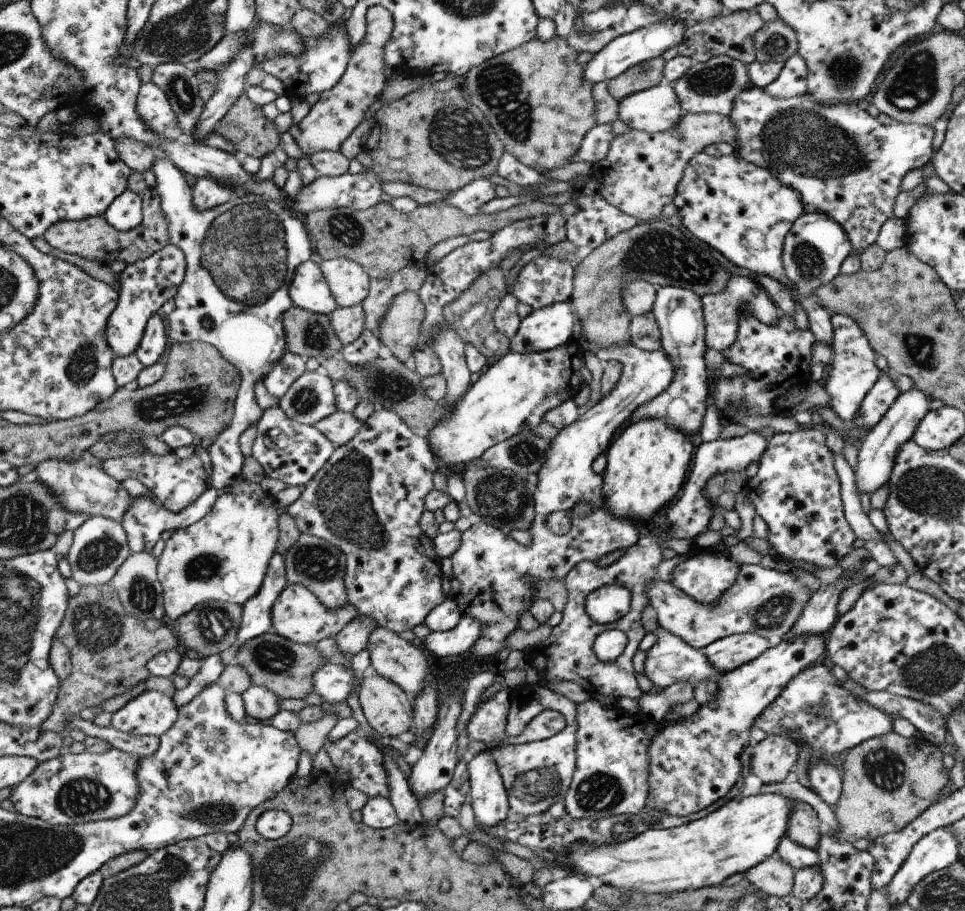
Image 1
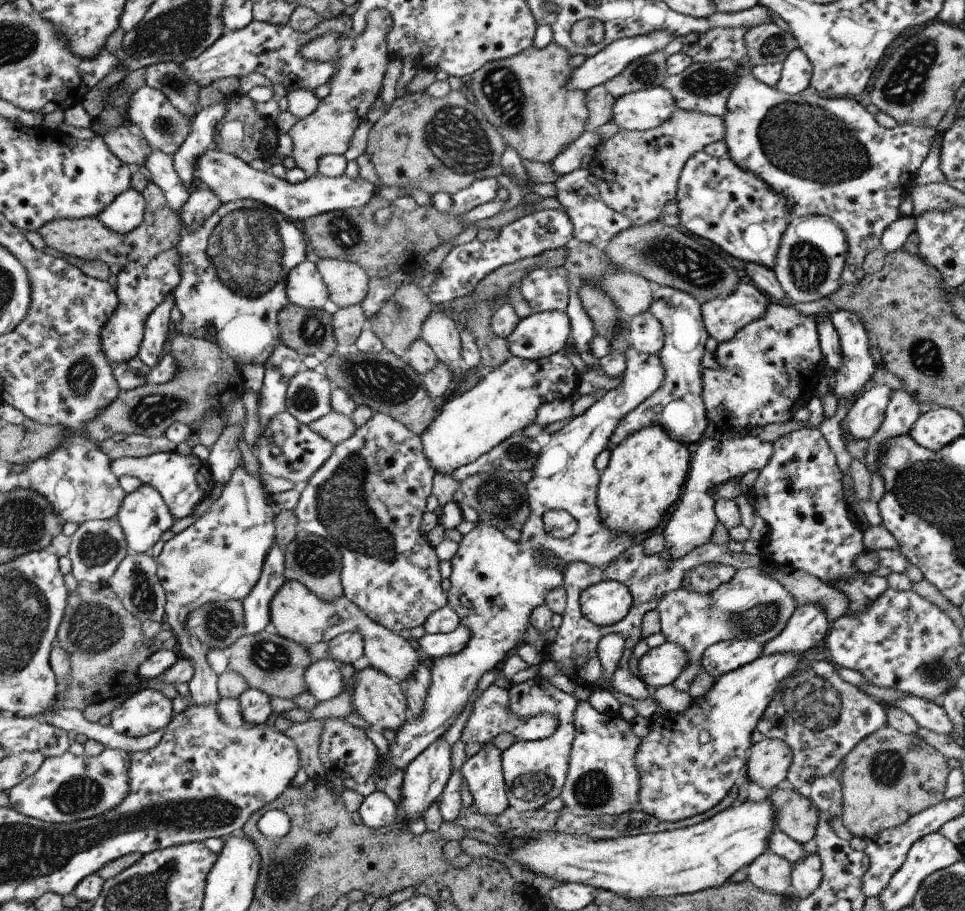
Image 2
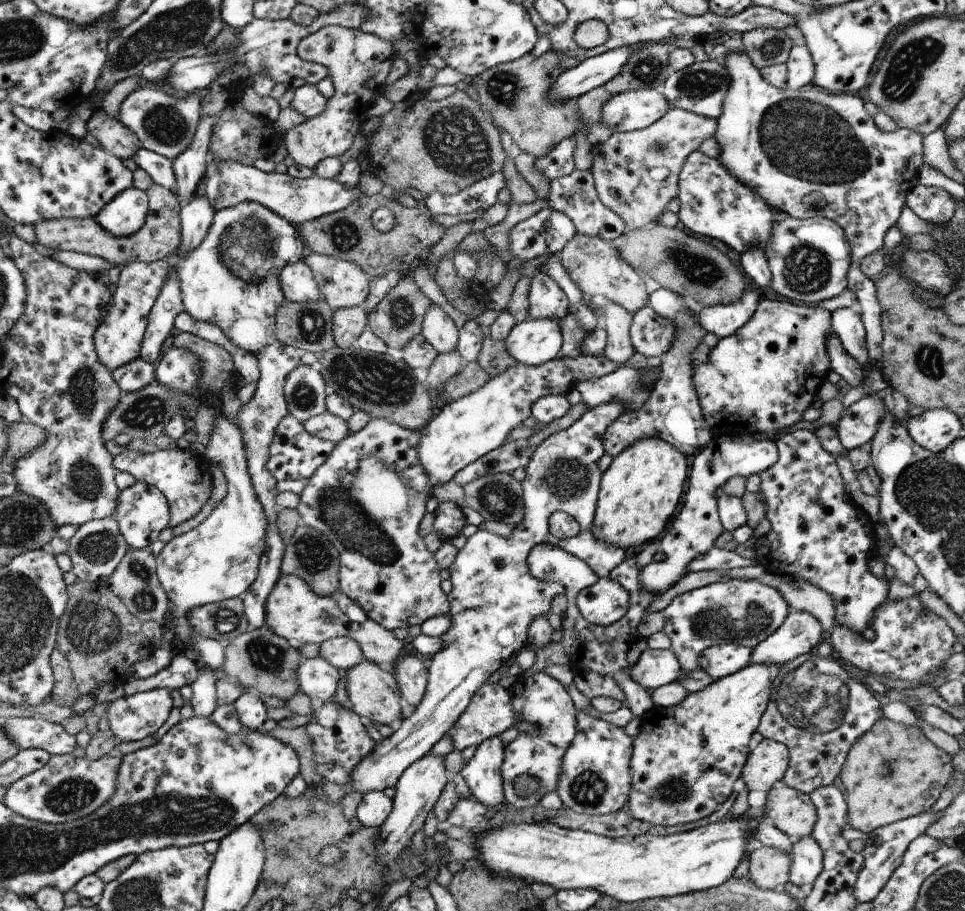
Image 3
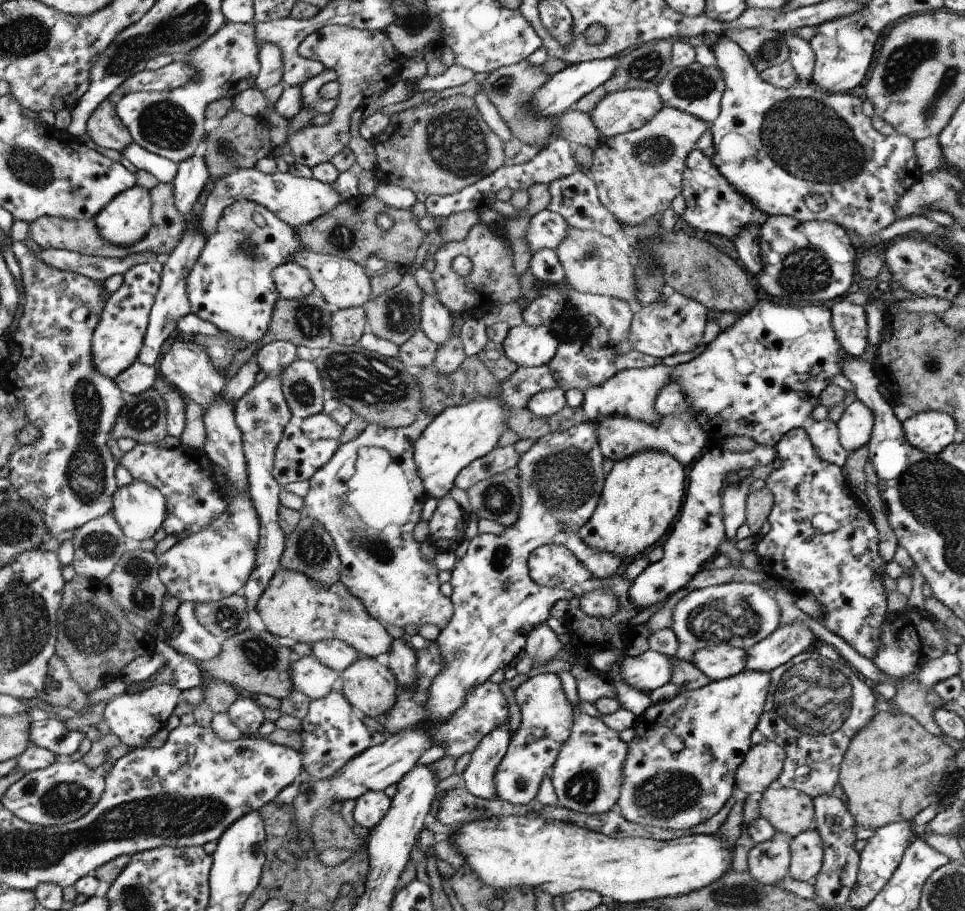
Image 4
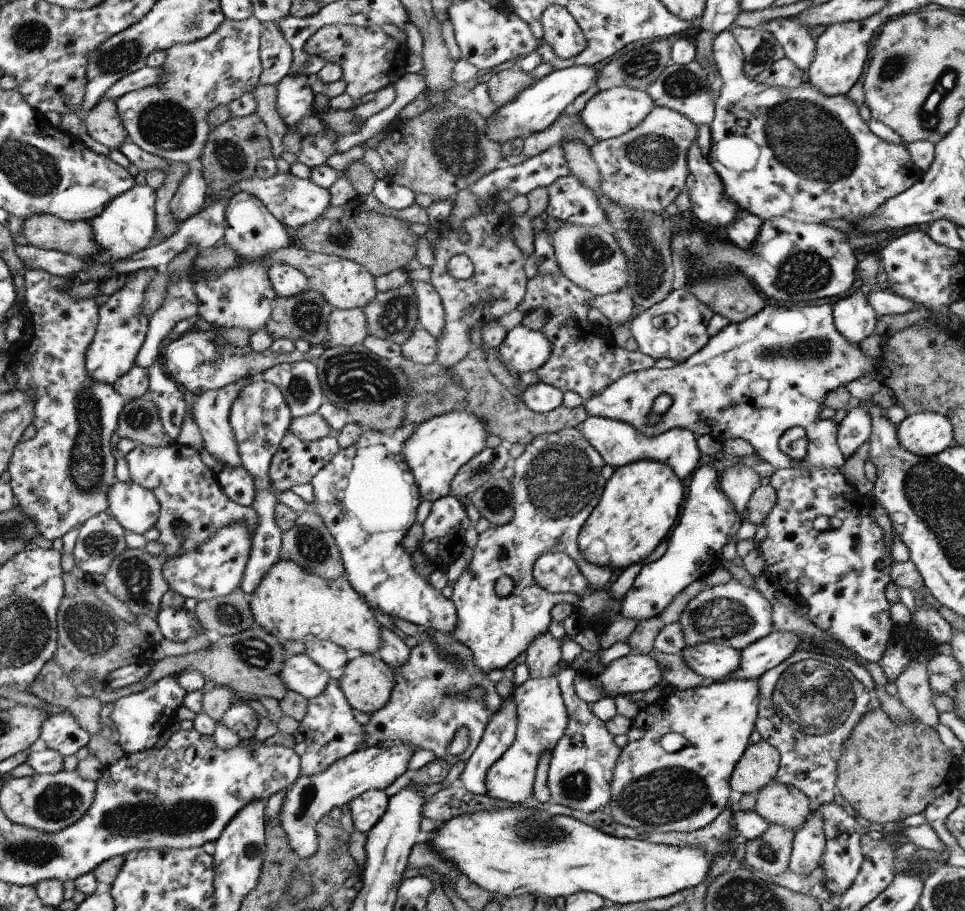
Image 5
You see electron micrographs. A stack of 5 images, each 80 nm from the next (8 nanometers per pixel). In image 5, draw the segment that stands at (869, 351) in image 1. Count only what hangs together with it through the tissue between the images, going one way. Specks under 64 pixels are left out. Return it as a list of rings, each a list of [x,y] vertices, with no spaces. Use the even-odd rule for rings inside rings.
[[[859,290],[849,296],[846,294],[832,305],[835,327],[851,343],[860,344],[874,333],[878,316],[868,303],[869,294]]]

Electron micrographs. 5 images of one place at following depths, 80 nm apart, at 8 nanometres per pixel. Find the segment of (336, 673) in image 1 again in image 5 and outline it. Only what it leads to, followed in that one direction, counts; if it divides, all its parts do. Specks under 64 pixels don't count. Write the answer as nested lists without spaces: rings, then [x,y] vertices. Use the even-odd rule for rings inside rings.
[[[306,653],[289,655],[283,662],[279,675],[288,690],[297,692],[307,699],[320,694],[333,676],[318,666]]]

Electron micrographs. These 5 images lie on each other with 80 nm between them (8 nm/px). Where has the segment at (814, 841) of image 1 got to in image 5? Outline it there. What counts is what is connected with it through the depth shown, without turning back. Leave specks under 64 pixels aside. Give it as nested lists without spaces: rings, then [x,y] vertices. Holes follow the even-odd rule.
[[[775,779],[759,790],[755,811],[766,822],[794,832],[812,812],[810,799],[801,790]]]

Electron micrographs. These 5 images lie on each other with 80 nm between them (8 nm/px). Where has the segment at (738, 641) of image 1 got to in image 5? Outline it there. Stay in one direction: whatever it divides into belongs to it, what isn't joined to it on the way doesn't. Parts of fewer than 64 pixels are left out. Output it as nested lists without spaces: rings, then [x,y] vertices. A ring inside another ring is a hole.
[[[708,641],[686,647],[680,656],[706,681],[722,681],[738,670],[741,651],[723,643]]]

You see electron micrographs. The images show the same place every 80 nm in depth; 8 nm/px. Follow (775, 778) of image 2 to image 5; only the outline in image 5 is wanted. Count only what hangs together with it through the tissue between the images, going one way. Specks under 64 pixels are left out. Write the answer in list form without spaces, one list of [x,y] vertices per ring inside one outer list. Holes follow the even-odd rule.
[[[769,742],[750,743],[736,763],[729,783],[740,794],[758,792],[777,776],[780,753]]]

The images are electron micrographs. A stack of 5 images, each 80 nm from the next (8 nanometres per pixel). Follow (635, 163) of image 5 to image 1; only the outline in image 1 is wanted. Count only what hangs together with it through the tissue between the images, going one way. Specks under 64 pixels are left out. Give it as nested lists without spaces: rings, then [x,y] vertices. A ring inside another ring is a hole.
[[[682,113],[677,125],[660,132],[647,133],[631,129],[626,134],[616,135],[610,143],[606,156],[591,166],[592,176],[598,181],[598,189],[605,201],[640,222],[652,222],[661,218],[662,209],[673,202],[678,183],[688,161],[695,154],[716,143],[735,144],[736,129],[727,115],[720,113]]]

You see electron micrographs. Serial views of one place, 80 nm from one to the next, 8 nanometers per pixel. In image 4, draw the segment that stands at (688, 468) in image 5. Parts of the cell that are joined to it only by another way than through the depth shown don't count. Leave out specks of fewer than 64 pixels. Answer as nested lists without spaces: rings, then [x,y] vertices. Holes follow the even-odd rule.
[[[668,383],[659,390],[655,400],[655,411],[659,414],[659,422],[654,427],[651,423],[618,415],[602,419],[598,426],[598,440],[604,458],[616,462],[642,451],[660,451],[675,457],[685,469],[690,468],[695,460],[702,456],[711,438],[705,434],[691,412],[679,384]]]

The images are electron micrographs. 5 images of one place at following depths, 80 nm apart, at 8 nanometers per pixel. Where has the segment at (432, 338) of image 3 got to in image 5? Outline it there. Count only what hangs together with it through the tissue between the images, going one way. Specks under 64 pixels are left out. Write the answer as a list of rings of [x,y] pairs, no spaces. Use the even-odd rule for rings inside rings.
[[[412,280],[410,284],[415,294],[419,326],[438,338],[445,325],[445,310],[438,291],[431,282]]]

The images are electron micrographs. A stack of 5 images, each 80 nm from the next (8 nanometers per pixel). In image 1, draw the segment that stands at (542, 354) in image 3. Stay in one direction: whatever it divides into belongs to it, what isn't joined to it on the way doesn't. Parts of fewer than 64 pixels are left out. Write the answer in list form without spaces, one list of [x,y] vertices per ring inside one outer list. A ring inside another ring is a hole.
[[[556,303],[533,310],[521,320],[509,348],[520,354],[558,349],[572,340],[572,328],[577,321],[571,303]]]

